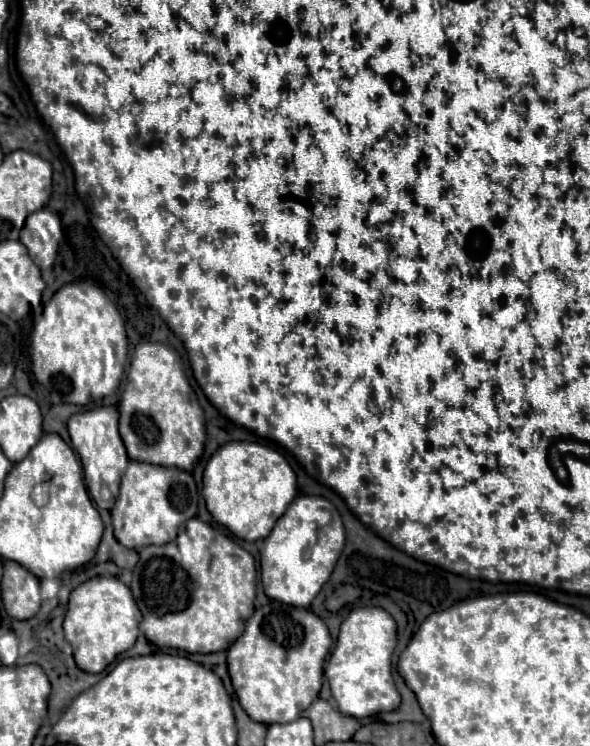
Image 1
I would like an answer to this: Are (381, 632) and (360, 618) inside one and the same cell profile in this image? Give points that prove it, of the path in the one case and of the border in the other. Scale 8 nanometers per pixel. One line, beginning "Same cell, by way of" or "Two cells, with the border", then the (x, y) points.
Same cell, by way of (366, 618)

